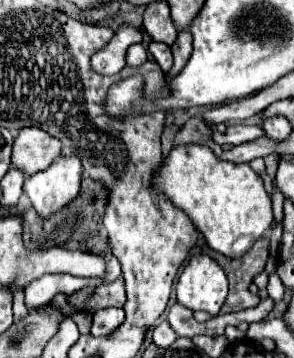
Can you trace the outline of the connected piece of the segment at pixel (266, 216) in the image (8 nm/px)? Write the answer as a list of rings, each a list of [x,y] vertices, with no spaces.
[[[208,146],[174,148],[154,176],[160,188],[202,232],[207,245],[226,257],[242,257],[272,226],[272,202],[262,178],[248,164],[228,164],[218,160]]]

